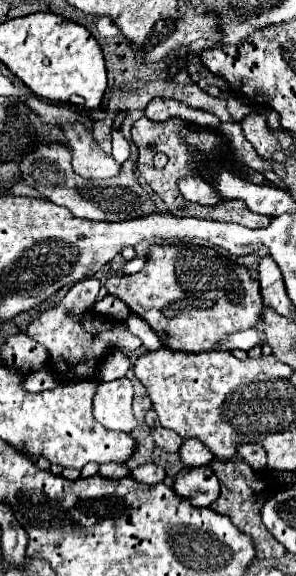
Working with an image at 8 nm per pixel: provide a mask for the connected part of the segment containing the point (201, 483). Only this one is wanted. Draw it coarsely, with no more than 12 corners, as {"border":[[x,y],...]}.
{"border":[[210,466],[182,468],[174,490],[208,508],[220,494]]}

